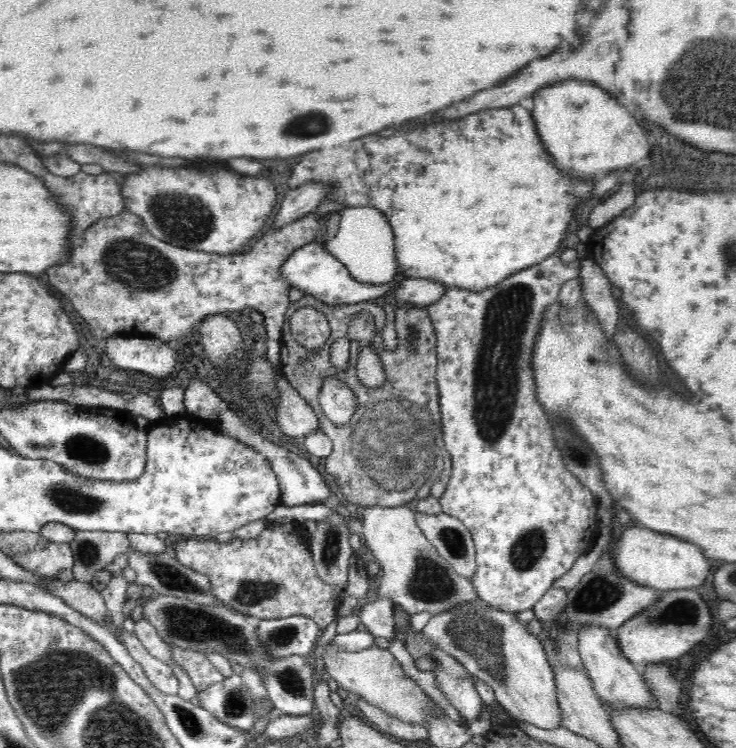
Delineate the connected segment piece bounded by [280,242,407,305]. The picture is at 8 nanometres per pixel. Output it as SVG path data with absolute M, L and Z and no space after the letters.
M311 243L302 246L302 249L293 252L293 256L286 260L280 266L280 277L290 283L290 288L298 288L304 295L311 294L322 303L328 305L347 305L356 304L362 301L380 300L382 296L390 294L400 282L406 280L406 275L402 275L402 271L394 275L394 278L384 284L370 284L360 282L354 279L348 268L337 260L325 249L322 243Z

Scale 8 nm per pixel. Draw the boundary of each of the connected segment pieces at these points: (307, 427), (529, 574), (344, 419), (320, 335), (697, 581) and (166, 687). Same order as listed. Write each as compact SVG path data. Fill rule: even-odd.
M286 379L278 382L280 398L275 403L275 420L285 437L301 441L304 436L321 430L314 409Z
M549 256L542 262L515 272L502 279L498 284L481 291L470 291L458 287L447 288L444 296L438 302L426 306L432 325L434 325L437 342L436 379L442 425L440 439L450 453L452 463L448 486L446 486L446 490L438 500L443 512L461 520L472 535L476 547L475 555L478 568L476 568L476 574L472 576L470 581L473 582L476 588L478 598L490 604L490 607L498 608L503 612L516 613L517 611L532 609L545 596L546 592L553 588L552 584L555 580L564 576L566 572L570 572L574 562L586 552L586 548L593 542L595 535L603 525L596 517L598 503L596 503L592 491L582 485L582 481L574 476L572 472L564 468L564 460L562 460L562 455L556 448L550 424L548 424L548 420L542 412L542 406L538 404L538 400L534 396L536 386L534 386L533 368L531 368L531 356L539 335L544 311L557 300L558 292L560 292L560 288L566 280L578 278L578 274L581 274L580 264L581 262L578 259L572 262L564 262L558 256Z
M335 376L326 378L322 383L318 396L322 411L334 424L348 424L357 407L357 398L352 388Z
M300 307L292 316L292 334L300 345L315 353L330 336L331 325L316 307Z
M628 526L616 542L611 541L608 549L614 555L616 569L624 577L640 585L654 588L660 592L675 589L690 589L700 586L710 574L710 562L704 558L702 550L694 544L682 542L674 536L662 536L648 528Z
M122 628L121 638L120 642L123 642L150 682L164 695L177 695L179 684L173 669L164 661L152 657L134 633L128 633Z

